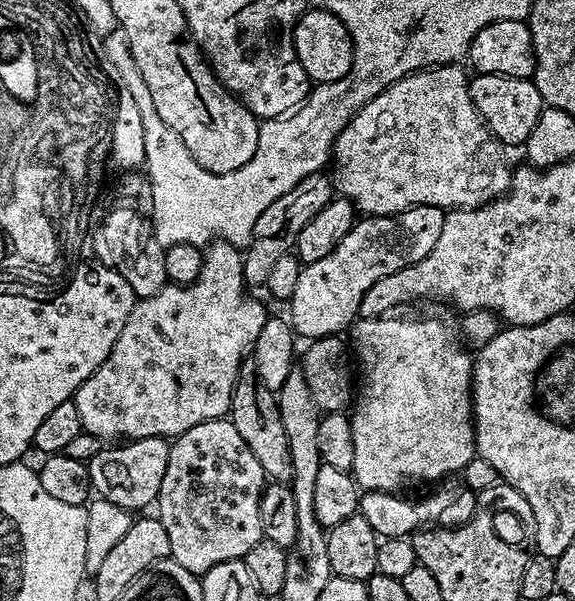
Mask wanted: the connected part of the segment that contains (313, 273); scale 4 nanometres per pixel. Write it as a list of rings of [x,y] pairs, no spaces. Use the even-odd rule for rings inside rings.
[[[416,206],[405,208],[403,212],[395,212],[392,216],[366,216],[359,219],[348,234],[332,250],[320,258],[320,262],[305,265],[300,274],[300,282],[296,282],[296,290],[291,294],[288,307],[288,319],[299,337],[306,336],[307,341],[319,340],[321,336],[342,334],[359,319],[360,302],[364,302],[364,294],[376,286],[376,282],[386,280],[388,274],[396,274],[424,258],[432,246],[436,246],[436,238],[440,238],[440,229],[444,226],[446,212],[436,206]]]

